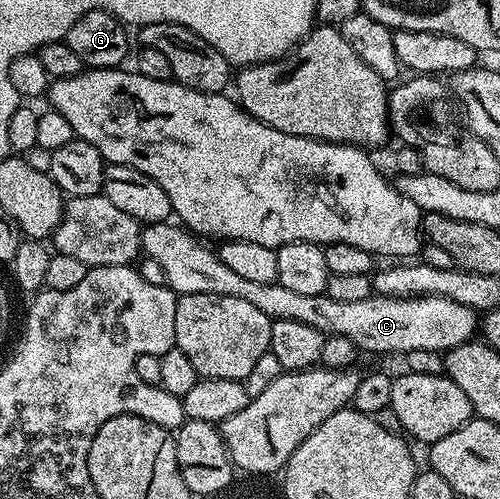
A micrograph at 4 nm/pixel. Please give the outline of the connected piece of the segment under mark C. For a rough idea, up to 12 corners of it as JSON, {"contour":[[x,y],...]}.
{"contour":[[173,221],[141,249],[178,296],[243,297],[365,351],[438,351],[479,331],[438,295],[335,301],[246,281]]}

